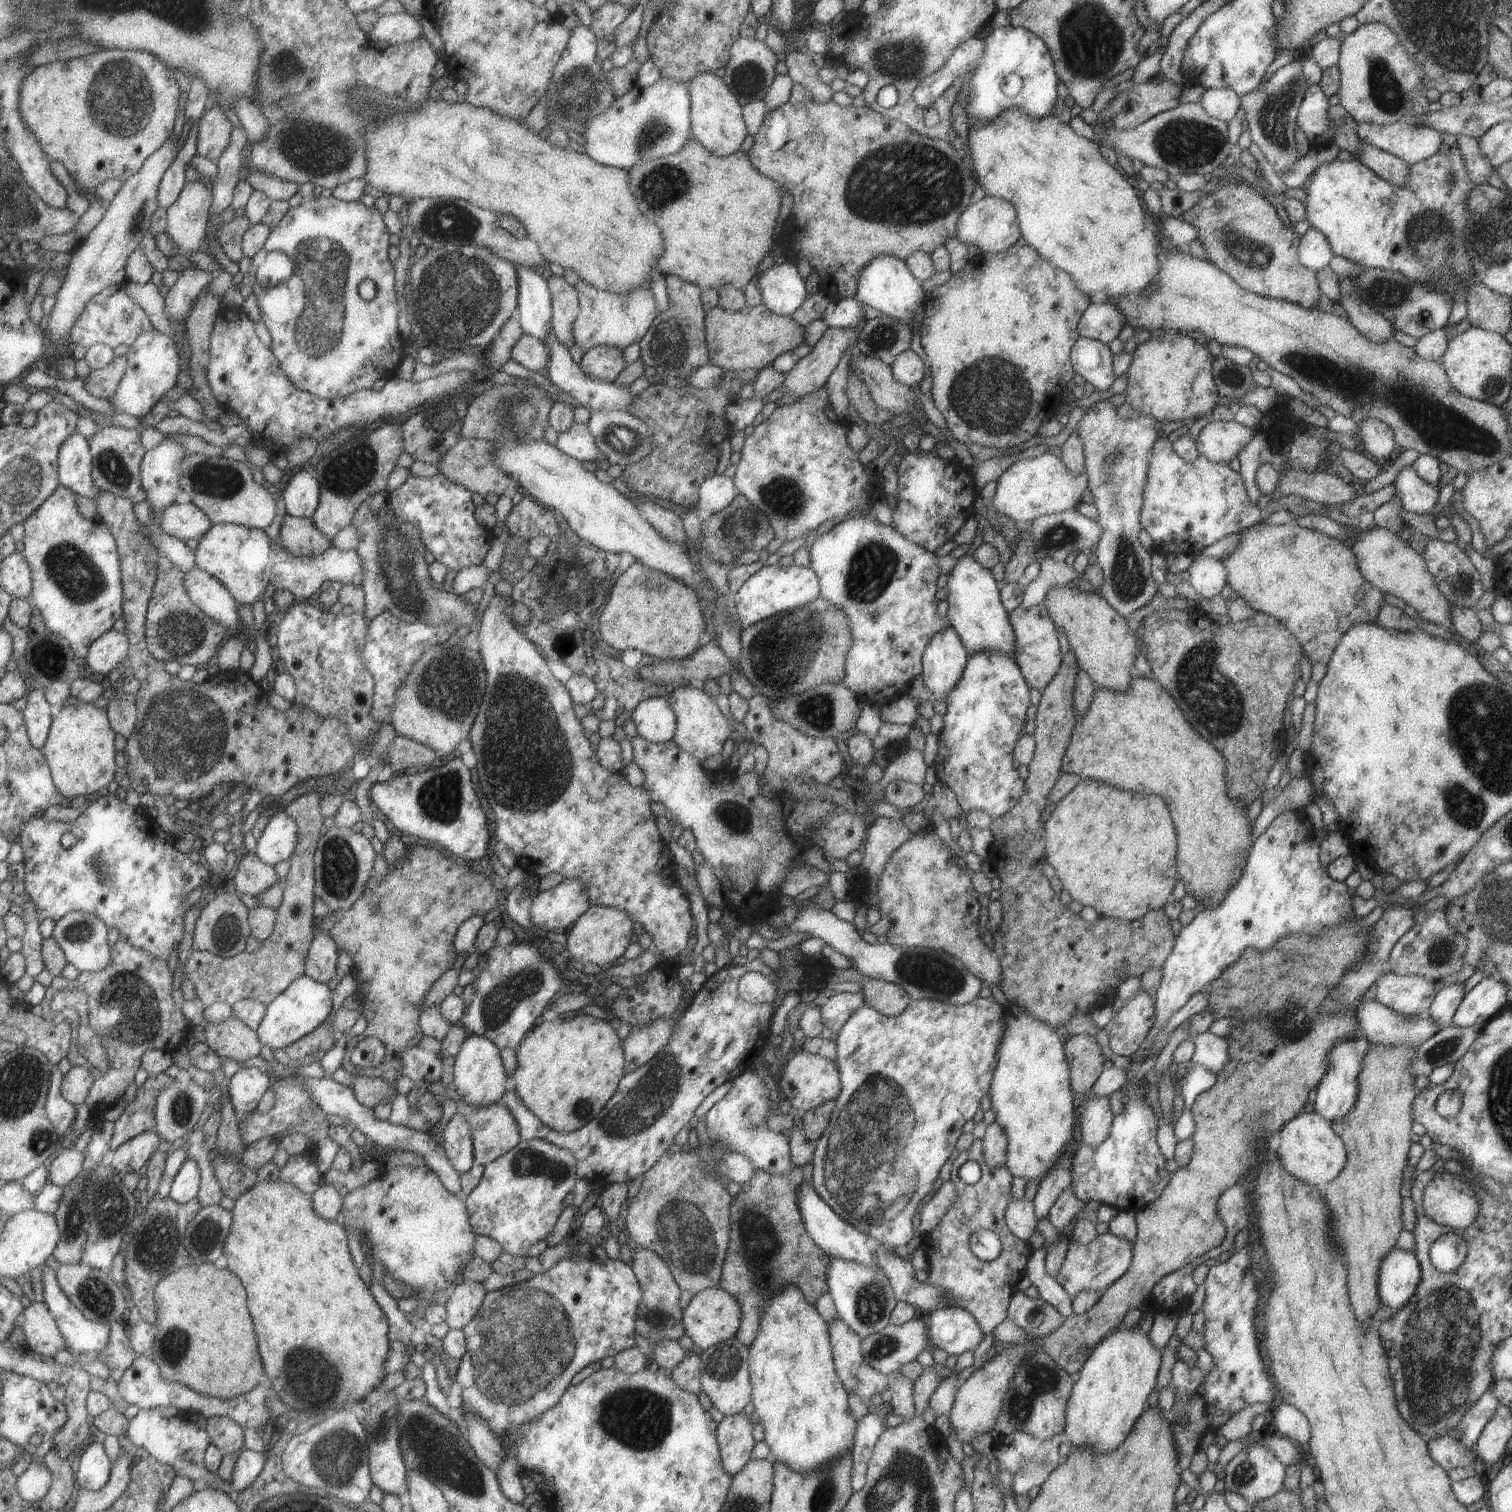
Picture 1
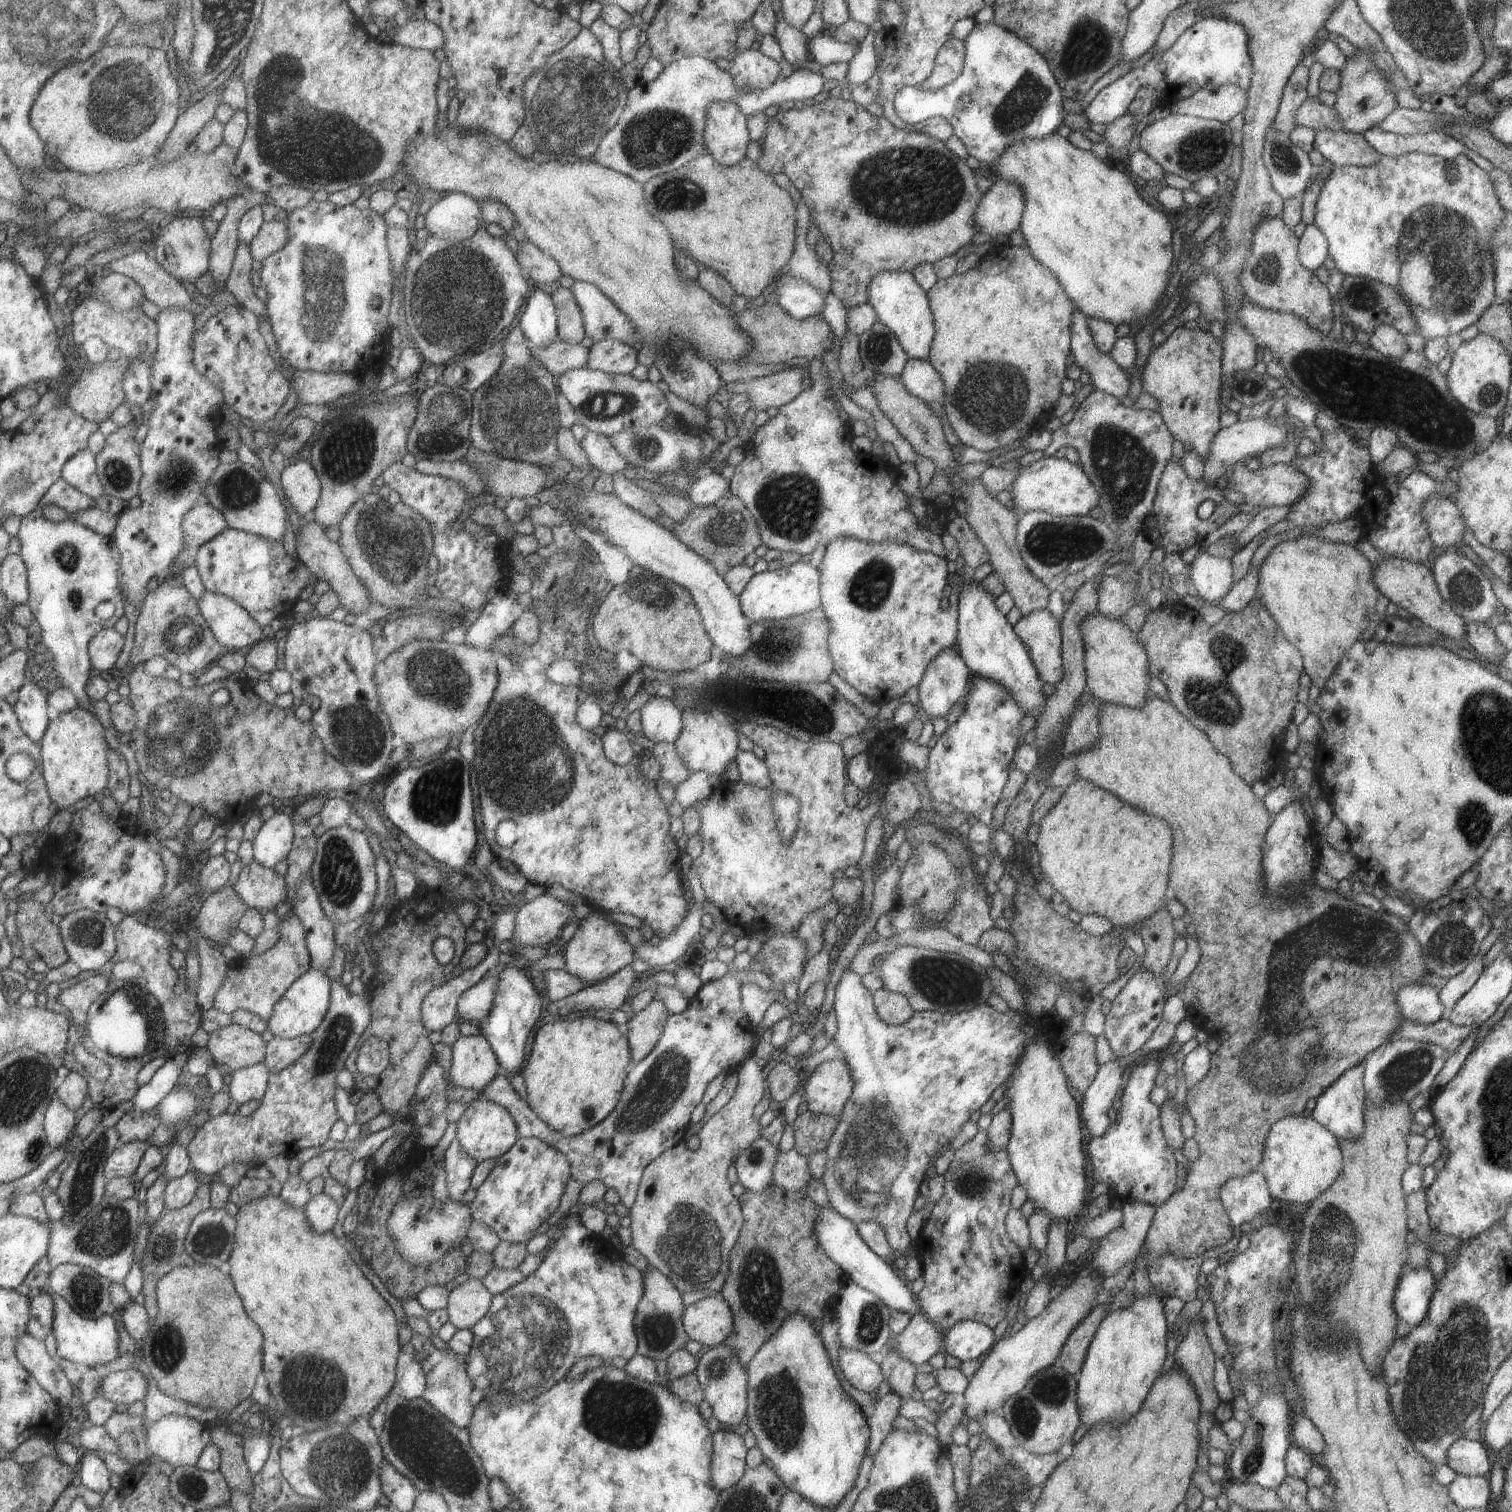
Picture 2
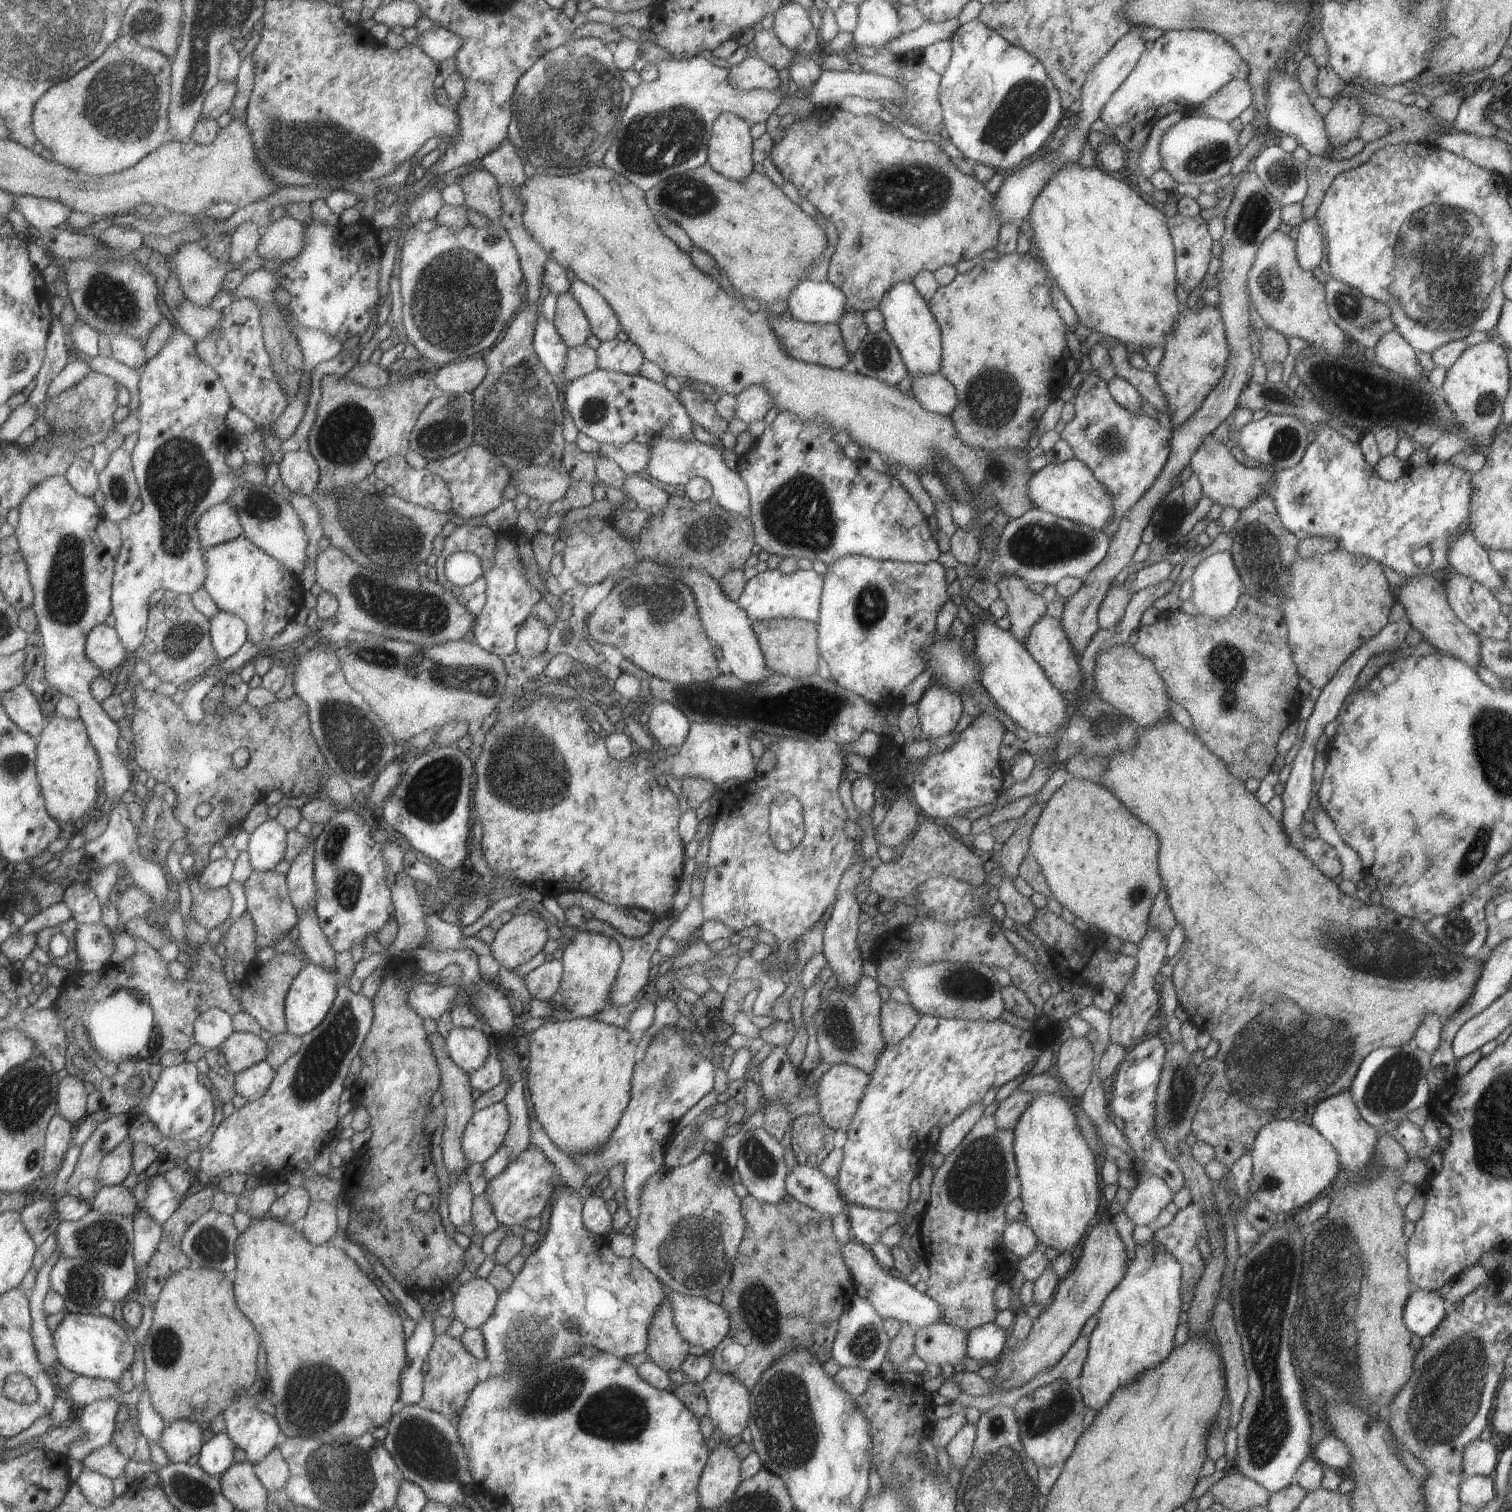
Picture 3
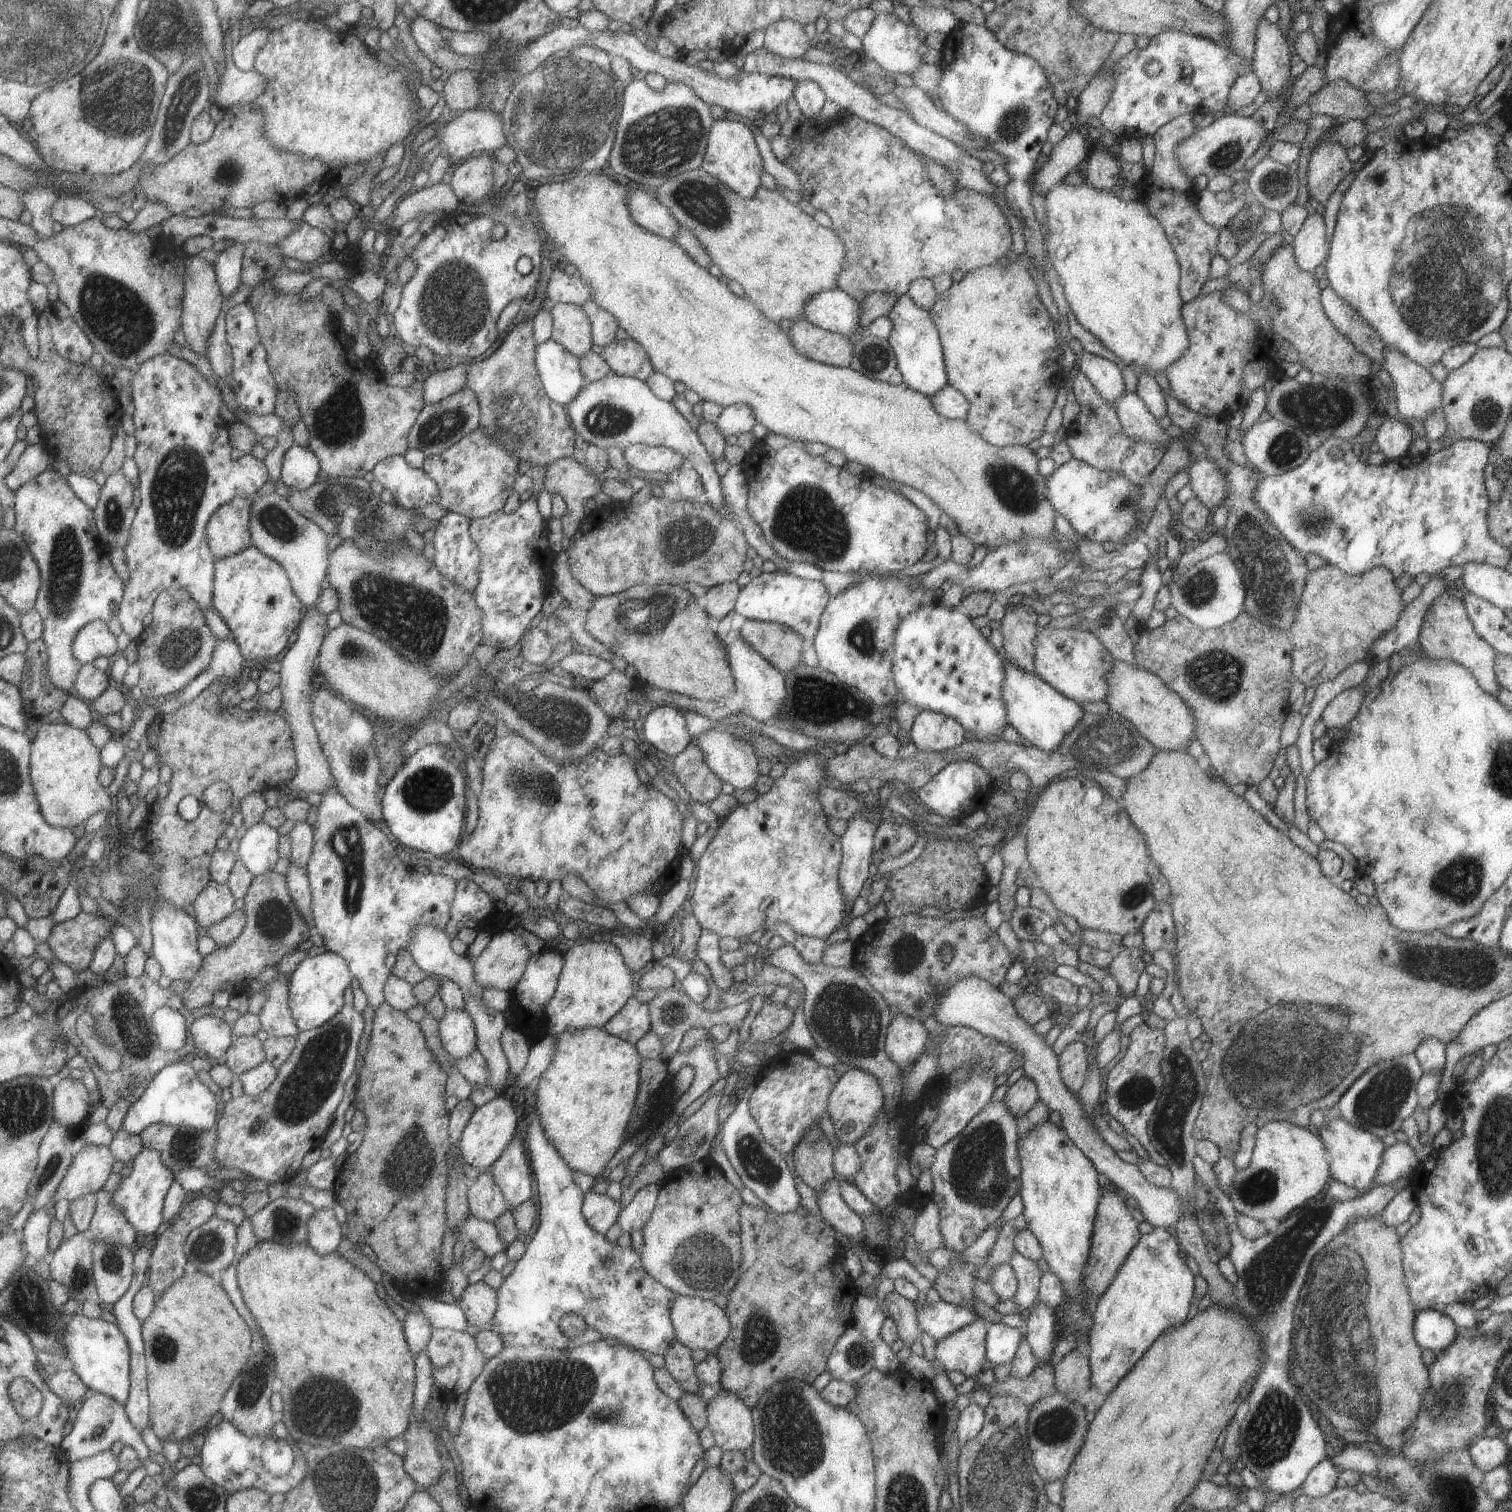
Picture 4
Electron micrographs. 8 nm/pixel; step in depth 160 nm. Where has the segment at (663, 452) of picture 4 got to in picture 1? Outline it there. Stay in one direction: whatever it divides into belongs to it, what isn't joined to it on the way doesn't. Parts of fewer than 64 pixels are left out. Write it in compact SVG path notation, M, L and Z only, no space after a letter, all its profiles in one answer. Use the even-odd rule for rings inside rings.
M572 423L569 430L559 432L554 444L555 448L567 456L571 456L579 463L593 462L598 466L602 462L601 470L607 470L609 462L607 458L599 452L593 436L589 433L586 424Z

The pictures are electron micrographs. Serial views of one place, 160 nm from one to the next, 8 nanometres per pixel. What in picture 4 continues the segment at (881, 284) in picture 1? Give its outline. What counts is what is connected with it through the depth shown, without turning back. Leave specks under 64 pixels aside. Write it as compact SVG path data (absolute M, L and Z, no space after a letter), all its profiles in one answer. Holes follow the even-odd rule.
M903 294L897 297L897 302L893 304L893 308L887 312L886 316L893 324L887 341L893 350L902 383L923 396L929 397L937 394L947 385L947 374L945 374L937 328L928 312L915 306L913 300L907 294Z

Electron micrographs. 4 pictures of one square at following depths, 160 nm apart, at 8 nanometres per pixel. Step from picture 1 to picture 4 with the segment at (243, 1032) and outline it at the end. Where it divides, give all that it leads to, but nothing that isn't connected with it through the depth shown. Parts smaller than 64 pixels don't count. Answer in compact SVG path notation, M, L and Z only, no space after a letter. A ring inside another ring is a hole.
M254 1035L235 1037L226 1054L226 1065L237 1076L258 1068L267 1059L263 1042Z

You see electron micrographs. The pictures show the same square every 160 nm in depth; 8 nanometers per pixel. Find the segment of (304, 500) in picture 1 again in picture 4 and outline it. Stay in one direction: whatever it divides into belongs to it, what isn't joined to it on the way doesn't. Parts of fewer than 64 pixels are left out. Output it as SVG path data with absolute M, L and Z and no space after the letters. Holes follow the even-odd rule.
M293 444L283 454L280 485L303 491L319 482L320 467L310 449Z

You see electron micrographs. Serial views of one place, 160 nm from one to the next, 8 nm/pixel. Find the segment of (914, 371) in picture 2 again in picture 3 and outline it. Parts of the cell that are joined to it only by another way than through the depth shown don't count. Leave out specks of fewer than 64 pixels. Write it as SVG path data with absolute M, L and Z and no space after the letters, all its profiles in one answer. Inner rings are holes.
M939 371L928 375L915 375L911 390L917 402L932 413L949 416L958 404L956 390Z

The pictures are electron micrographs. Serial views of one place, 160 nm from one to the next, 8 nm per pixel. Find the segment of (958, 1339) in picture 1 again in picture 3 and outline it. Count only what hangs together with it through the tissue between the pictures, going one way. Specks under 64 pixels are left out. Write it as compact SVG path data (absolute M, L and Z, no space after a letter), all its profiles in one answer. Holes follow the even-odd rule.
M985 1323L982 1326L973 1327L966 1331L966 1349L965 1356L975 1360L984 1360L986 1363L994 1363L995 1360L1006 1349L1003 1345L1009 1333L1002 1331L995 1323Z

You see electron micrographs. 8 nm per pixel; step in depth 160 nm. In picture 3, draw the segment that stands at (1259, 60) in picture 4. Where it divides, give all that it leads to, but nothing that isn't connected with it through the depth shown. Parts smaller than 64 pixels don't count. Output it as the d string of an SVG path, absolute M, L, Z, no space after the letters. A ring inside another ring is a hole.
M1284 68L1270 74L1267 88L1266 114L1268 126L1279 136L1283 134L1294 136L1299 141L1300 146L1305 148L1309 154L1332 161L1342 161L1361 152L1365 143L1359 137L1352 138L1342 145L1332 145L1325 130L1323 117L1313 109L1312 102L1303 92L1298 79L1289 76Z

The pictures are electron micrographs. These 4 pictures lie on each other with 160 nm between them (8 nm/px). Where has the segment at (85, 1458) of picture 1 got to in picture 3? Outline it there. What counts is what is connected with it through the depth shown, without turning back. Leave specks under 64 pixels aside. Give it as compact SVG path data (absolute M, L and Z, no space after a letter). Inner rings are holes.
M83 1469L77 1481L89 1502L95 1506L107 1508L116 1499L113 1492L113 1479L102 1472Z

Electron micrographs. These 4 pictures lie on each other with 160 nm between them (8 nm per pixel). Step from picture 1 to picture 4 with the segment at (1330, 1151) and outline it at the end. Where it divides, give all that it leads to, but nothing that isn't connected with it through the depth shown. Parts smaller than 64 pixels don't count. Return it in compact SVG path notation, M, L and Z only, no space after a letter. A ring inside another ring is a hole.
M1271 1121L1258 1127L1249 1164L1241 1170L1236 1168L1231 1188L1225 1194L1232 1204L1232 1209L1237 1214L1249 1216L1249 1218L1259 1220L1259 1222L1269 1220L1269 1218L1281 1222L1299 1206L1322 1195L1330 1181L1328 1154L1323 1148L1320 1138L1311 1134L1306 1128L1287 1124L1283 1121Z

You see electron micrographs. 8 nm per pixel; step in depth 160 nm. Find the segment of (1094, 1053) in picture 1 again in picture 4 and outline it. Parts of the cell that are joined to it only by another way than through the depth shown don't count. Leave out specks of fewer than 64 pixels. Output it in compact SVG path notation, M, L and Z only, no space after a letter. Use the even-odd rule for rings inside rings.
M1080 1041L1067 1044L1058 1055L1059 1076L1063 1085L1069 1093L1075 1093L1083 1080L1085 1080L1085 1072L1087 1072L1087 1052L1085 1052L1085 1044Z

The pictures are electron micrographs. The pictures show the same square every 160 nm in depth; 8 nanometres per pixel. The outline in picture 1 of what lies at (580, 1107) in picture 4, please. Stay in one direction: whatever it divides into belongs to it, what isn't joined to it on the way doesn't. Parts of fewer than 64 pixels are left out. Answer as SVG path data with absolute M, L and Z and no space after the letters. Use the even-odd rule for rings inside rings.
M586 1014L553 1018L533 1026L515 1048L515 1094L543 1126L569 1133L593 1120L624 1076L622 1041L604 1020Z

